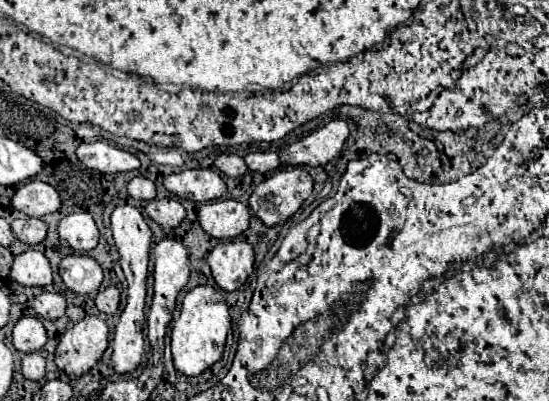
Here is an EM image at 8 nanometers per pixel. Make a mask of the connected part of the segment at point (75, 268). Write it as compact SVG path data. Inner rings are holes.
M74 253L62 259L60 277L66 289L78 295L88 295L88 293L98 291L102 283L102 267L92 257Z

